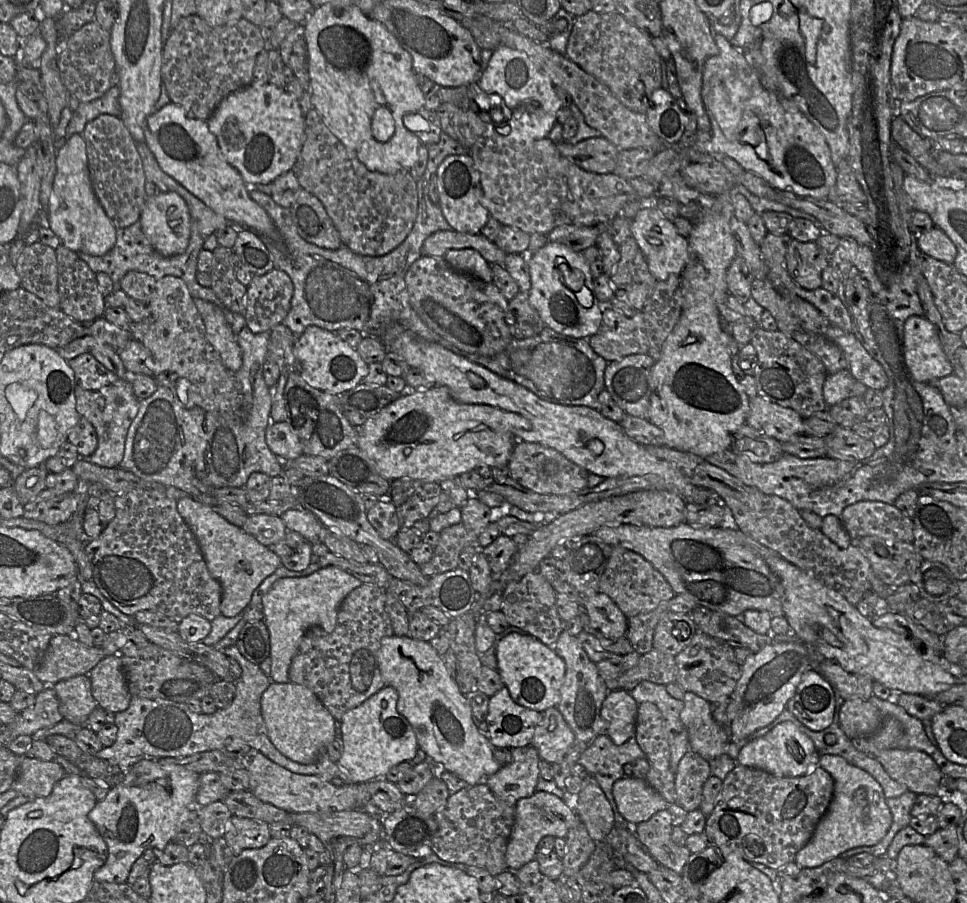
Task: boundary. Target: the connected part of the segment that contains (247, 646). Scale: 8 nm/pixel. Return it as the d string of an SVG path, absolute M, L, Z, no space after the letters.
M264 621L247 622L239 632L236 646L246 659L257 665L268 658L270 637Z

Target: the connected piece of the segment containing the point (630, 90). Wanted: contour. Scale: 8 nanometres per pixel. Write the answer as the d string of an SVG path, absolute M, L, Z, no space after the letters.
M591 10L574 20L567 44L566 57L608 86L617 99L627 108L645 114L651 105L651 94L656 89L661 88L661 68L662 61L664 61L651 42L637 26L616 12L596 13Z

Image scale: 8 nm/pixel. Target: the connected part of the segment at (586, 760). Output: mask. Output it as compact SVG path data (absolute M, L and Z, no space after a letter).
M606 734L598 735L589 747L580 755L578 762L583 765L603 790L614 813L615 825L629 825L633 829L636 825L629 824L619 813L614 796L613 785L619 779L625 777L623 766L637 759L645 758L635 737L631 737L625 743L616 745Z

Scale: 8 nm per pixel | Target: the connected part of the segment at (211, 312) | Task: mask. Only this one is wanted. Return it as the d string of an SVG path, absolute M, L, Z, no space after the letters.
M194 299L194 303L204 322L207 339L222 364L230 372L237 372L242 366L242 351L223 313L207 301Z

